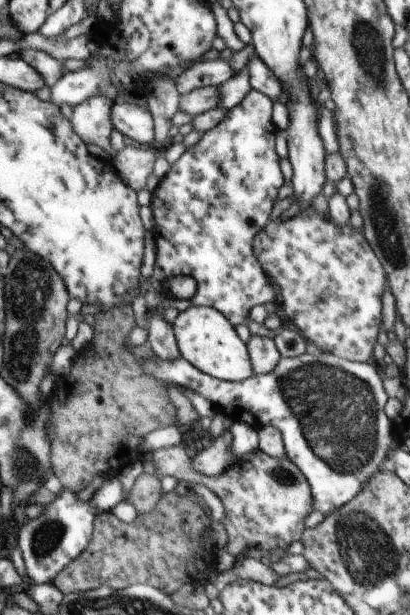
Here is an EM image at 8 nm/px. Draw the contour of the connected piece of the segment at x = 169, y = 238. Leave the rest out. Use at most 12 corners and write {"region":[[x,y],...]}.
{"region":[[252,88],[150,200],[154,270],[125,296],[247,326],[280,306],[253,252],[284,182]]}

